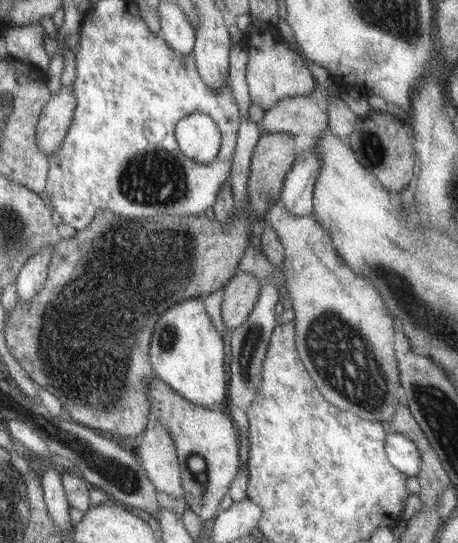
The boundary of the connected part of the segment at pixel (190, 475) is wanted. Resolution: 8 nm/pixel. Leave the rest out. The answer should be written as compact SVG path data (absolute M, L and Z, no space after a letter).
M159 377L149 379L147 396L151 400L151 417L157 418L167 428L175 442L181 486L188 509L195 512L203 522L212 522L219 515L223 497L229 494L229 488L241 465L239 431L228 408L224 404L213 407L195 405Z

